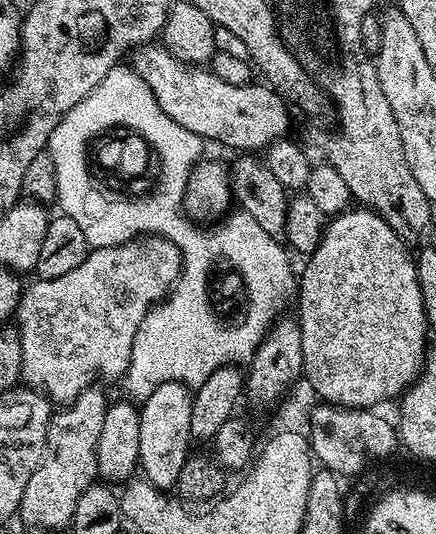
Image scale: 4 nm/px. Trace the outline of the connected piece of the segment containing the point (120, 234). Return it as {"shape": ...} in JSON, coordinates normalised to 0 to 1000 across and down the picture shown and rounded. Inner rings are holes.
{"shape":[[[294,122],[257,125],[252,137],[202,180],[188,182],[142,217],[119,243],[119,255],[110,258],[106,281],[124,301],[128,326],[128,380],[144,401],[179,414],[188,436],[197,436],[204,464],[259,463],[351,433],[408,457],[417,472],[413,521],[406,522],[401,537],[385,547],[383,560],[339,577],[307,624],[294,695],[280,706],[284,732],[294,738],[287,742],[303,751],[339,747],[344,736],[374,717],[420,717],[424,725],[447,728],[463,721],[463,713],[472,713],[472,706],[482,706],[482,699],[491,699],[491,691],[567,682],[606,637],[606,625],[649,584],[642,581],[667,560],[672,566],[683,545],[683,515],[681,509],[670,509],[670,493],[661,487],[663,472],[654,457],[635,442],[610,436],[610,429],[592,423],[583,406],[541,391],[511,404],[502,419],[507,425],[498,433],[468,434],[456,433],[450,427],[456,423],[417,399],[408,386],[408,360],[427,320],[422,290],[438,287],[447,268],[454,268],[452,255],[440,253],[436,242],[417,242],[417,234],[390,227],[390,219],[372,212],[362,189],[353,189],[353,178],[344,174],[326,144],[317,144],[317,137]],[[255,238],[296,238],[298,243],[314,245],[326,258],[342,260],[351,279],[367,288],[367,305],[349,298],[349,283],[339,275],[239,275],[229,283],[229,350],[239,358],[220,358],[211,365],[211,328],[202,322],[200,298],[202,266]],[[557,530],[560,545],[569,551],[569,562],[560,567],[560,592],[553,597],[502,597],[477,577],[477,552],[532,567],[541,560],[541,543]]]}

